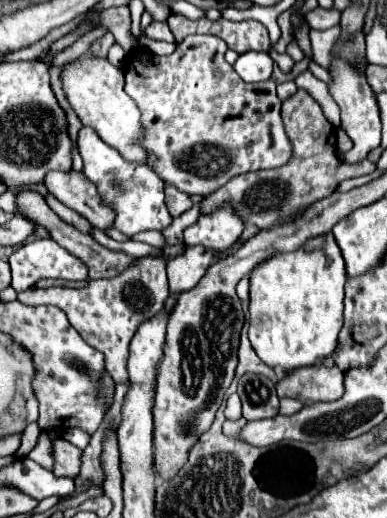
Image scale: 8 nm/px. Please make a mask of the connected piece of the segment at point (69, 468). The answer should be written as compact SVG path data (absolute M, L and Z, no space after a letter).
M58 437L52 441L52 457L54 457L54 467L52 473L56 477L76 477L80 471L80 455L82 451L68 443L66 439Z

